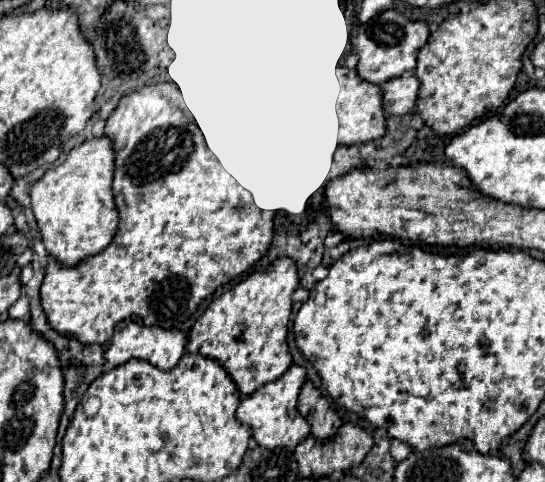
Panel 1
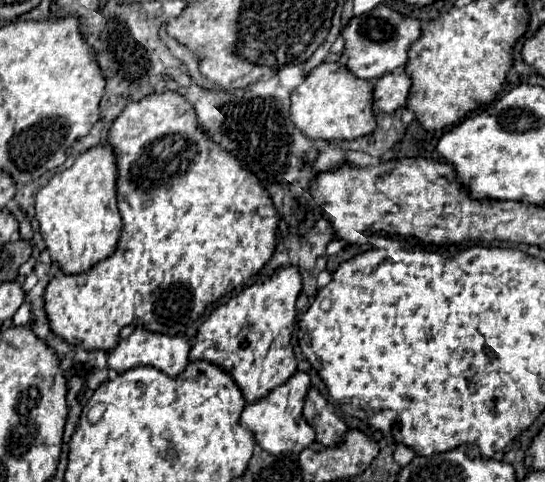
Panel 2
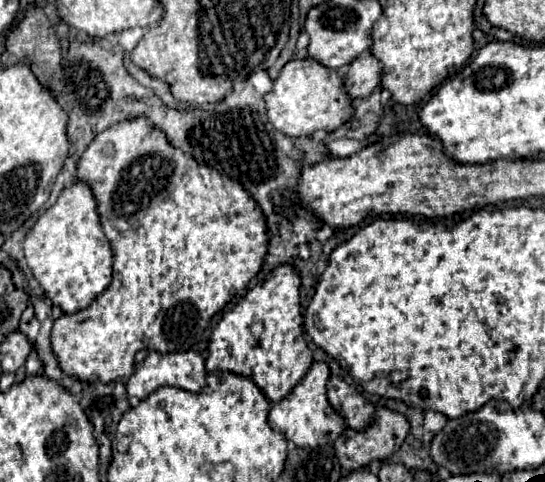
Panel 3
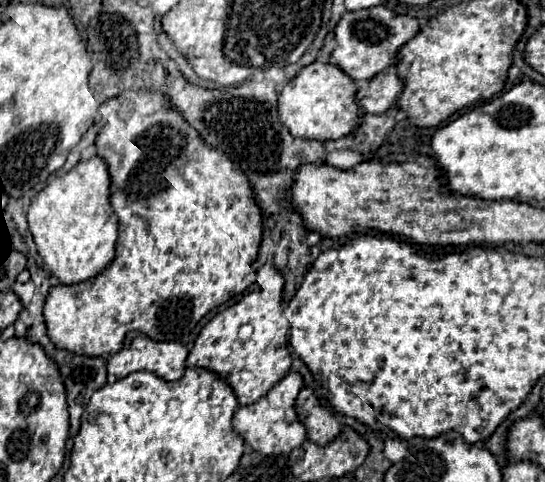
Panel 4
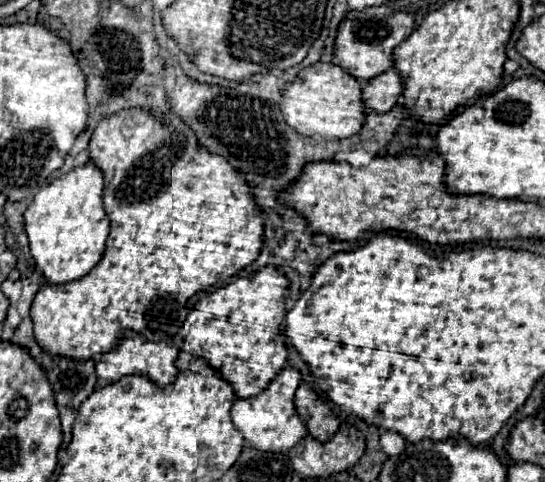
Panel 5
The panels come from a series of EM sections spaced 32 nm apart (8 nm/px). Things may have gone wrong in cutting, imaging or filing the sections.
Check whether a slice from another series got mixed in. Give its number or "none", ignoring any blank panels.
none

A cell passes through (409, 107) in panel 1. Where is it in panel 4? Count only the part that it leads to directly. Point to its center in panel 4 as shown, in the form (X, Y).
(382, 92)

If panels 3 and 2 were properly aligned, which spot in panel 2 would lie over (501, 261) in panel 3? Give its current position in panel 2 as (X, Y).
(486, 301)

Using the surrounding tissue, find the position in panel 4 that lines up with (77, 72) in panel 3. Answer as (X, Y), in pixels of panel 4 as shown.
(113, 23)

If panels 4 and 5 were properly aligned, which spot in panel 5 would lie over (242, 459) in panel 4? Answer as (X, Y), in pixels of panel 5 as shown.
(243, 453)

